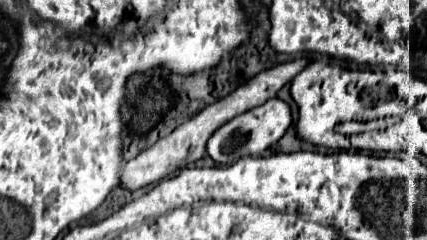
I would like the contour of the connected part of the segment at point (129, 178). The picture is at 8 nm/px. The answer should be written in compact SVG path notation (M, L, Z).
M301 56L301 58L295 58L295 60L287 62L287 64L279 64L279 66L273 66L269 70L263 70L263 72L259 72L259 76L251 78L249 82L245 82L237 90L233 90L229 96L225 96L225 98L205 106L201 112L191 116L181 126L177 126L169 136L157 140L153 146L143 150L137 158L129 160L125 164L125 168L123 168L123 174L121 174L121 186L127 188L127 190L137 190L137 188L141 188L145 184L157 182L163 176L173 174L173 172L185 168L191 162L197 162L199 158L203 158L207 154L207 140L215 134L215 130L219 130L223 124L227 124L231 118L239 116L241 112L247 112L247 110L251 110L255 106L261 106L269 98L277 96L277 92L285 84L289 84L307 64L309 64L309 60L305 56Z

